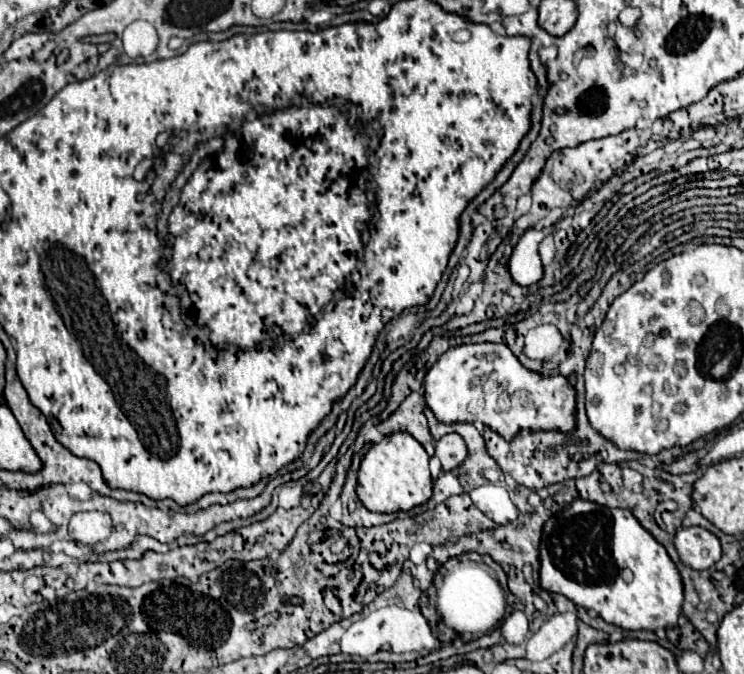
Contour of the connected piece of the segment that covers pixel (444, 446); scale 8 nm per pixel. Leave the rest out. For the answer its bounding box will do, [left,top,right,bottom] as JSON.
[435,433,467,471]

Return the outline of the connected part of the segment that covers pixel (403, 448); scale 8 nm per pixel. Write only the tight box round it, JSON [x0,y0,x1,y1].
[357,433,433,513]

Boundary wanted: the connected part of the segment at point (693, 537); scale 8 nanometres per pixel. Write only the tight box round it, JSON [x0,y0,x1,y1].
[675,527,721,571]

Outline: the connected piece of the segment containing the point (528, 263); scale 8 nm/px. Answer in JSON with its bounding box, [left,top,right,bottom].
[509,229,551,287]

